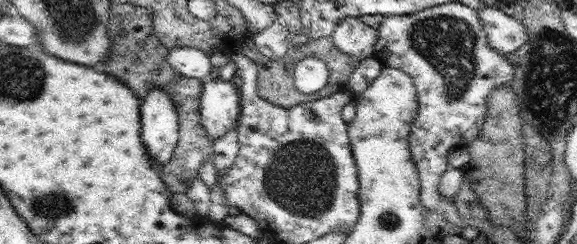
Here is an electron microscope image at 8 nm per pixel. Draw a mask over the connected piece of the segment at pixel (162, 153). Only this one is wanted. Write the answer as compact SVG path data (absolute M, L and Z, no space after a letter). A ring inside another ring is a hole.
M153 86L141 103L143 139L161 168L168 163L178 144L178 112L173 99L161 86Z

